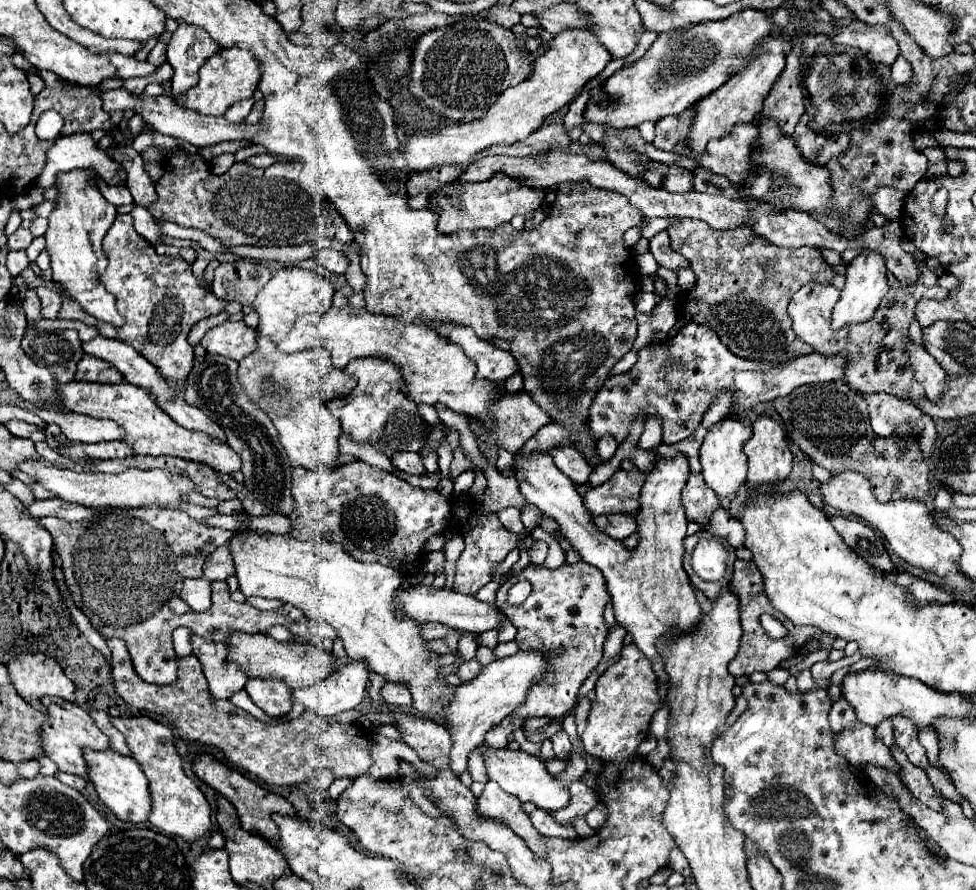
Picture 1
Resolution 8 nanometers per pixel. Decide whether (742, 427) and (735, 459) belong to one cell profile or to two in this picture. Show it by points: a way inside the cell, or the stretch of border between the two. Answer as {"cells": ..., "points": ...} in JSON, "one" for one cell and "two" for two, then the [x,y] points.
{"cells":"one","points":[[733,443]]}

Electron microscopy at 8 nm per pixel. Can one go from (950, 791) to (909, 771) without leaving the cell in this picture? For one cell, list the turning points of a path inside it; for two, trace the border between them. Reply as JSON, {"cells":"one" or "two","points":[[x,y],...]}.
{"cells":"two","points":[[922,765],[932,784],[948,800]]}

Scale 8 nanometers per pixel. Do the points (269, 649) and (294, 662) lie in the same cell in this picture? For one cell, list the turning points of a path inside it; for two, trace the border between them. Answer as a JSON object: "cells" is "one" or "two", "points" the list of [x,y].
{"cells":"one","points":[[283,651]]}

